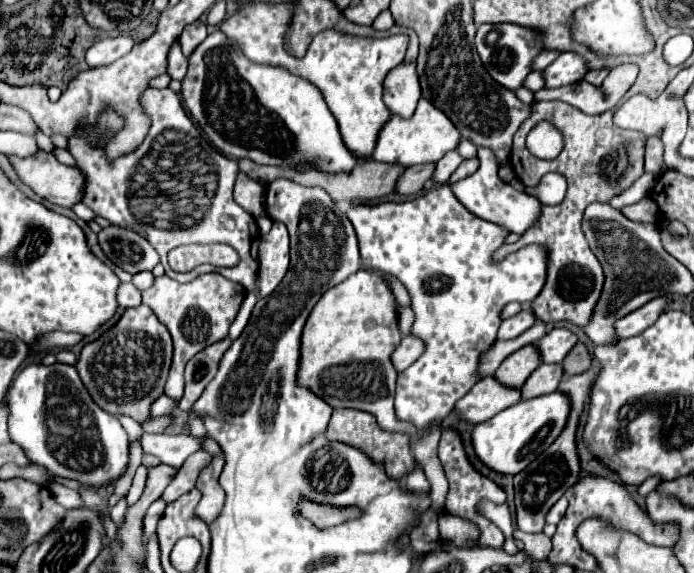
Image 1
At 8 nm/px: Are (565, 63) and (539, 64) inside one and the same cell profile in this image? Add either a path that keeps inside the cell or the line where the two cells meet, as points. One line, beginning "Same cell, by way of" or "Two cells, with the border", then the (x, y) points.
Two cells, with the border (542, 71), (544, 71), (544, 68), (547, 68), (558, 56), (560, 56), (561, 53)

